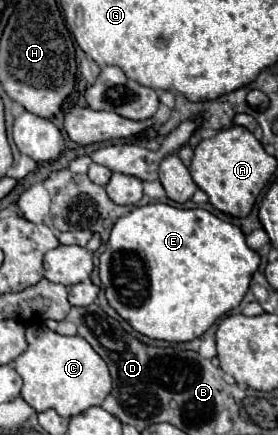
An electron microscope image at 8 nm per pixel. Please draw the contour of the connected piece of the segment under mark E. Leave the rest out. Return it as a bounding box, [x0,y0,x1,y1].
[98,203,260,343]

